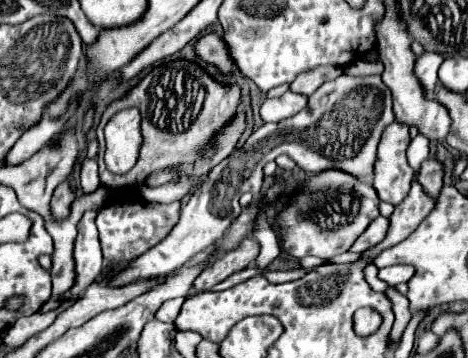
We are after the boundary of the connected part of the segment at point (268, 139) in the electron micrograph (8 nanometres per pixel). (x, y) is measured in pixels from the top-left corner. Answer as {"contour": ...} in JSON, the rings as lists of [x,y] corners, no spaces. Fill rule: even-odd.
{"contour":[[[341,75],[333,81],[323,83],[309,97],[309,103],[303,111],[279,123],[265,123],[245,141],[243,147],[235,149],[227,159],[213,167],[207,179],[191,193],[191,197],[183,205],[181,217],[171,229],[171,233],[159,245],[151,247],[147,253],[129,263],[123,271],[119,271],[113,277],[111,285],[127,285],[135,279],[165,277],[173,269],[181,267],[185,261],[209,249],[217,239],[225,235],[233,219],[239,217],[239,195],[253,193],[253,197],[259,197],[263,183],[263,167],[283,153],[289,155],[307,173],[343,169],[359,179],[369,177],[373,173],[381,133],[393,121],[395,117],[391,109],[391,91],[385,87],[379,75],[357,79]]]}

